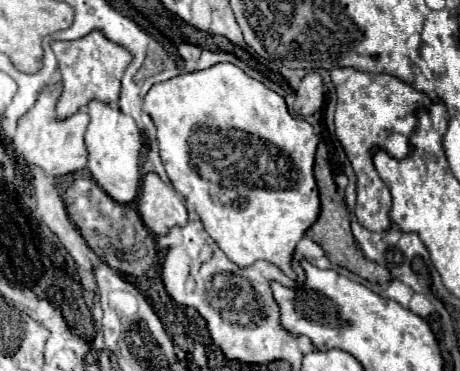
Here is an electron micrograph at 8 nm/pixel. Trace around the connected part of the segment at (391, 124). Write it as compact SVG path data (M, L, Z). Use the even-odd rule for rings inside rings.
M336 68L330 72L332 82L336 86L336 94L338 94L338 104L336 104L336 136L342 142L352 168L356 172L356 192L358 192L358 200L356 200L356 220L374 232L382 232L386 228L392 226L388 212L390 212L390 190L386 190L386 184L380 180L374 164L372 164L372 156L370 150L372 146L380 146L382 150L386 150L390 156L394 158L404 158L410 152L410 142L408 136L414 132L416 128L416 108L418 106L430 106L430 98L418 90L414 90L412 86L400 82L394 76L388 74L368 74L368 72L360 72L354 68Z

